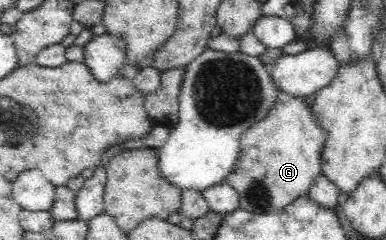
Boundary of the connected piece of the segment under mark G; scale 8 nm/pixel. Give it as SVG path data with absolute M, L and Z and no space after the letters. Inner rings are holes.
M275 88L276 99L270 106L268 113L262 118L252 122L249 129L242 135L241 147L233 170L226 177L225 182L232 186L239 194L240 208L255 214L262 211L281 210L305 196L315 178L322 175L321 158L327 141L327 132L317 121L311 100L306 97L295 97Z

